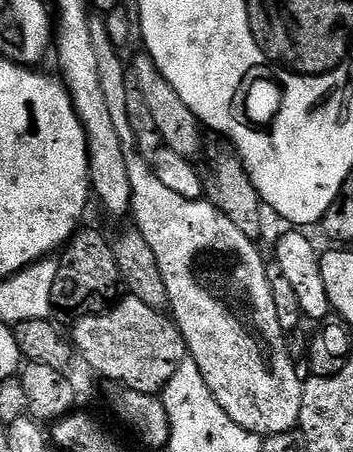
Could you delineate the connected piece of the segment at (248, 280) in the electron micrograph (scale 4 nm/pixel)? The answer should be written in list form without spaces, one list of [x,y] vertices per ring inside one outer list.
[[[108,33],[96,35],[99,56],[99,80],[107,96],[107,108],[115,120],[119,140],[123,140],[123,152],[127,156],[127,177],[131,179],[131,218],[137,221],[136,233],[151,244],[155,260],[159,260],[159,272],[163,272],[163,284],[167,284],[168,309],[171,317],[181,330],[188,357],[199,364],[211,396],[243,428],[252,434],[268,436],[298,429],[303,408],[305,387],[295,376],[297,362],[289,354],[287,332],[279,328],[279,316],[275,312],[275,298],[271,296],[269,266],[263,255],[257,251],[258,243],[249,238],[219,208],[207,200],[184,198],[171,188],[165,187],[153,171],[150,159],[138,153],[137,138],[132,131],[127,114],[128,92],[131,78],[127,73],[127,62],[113,51]]]

